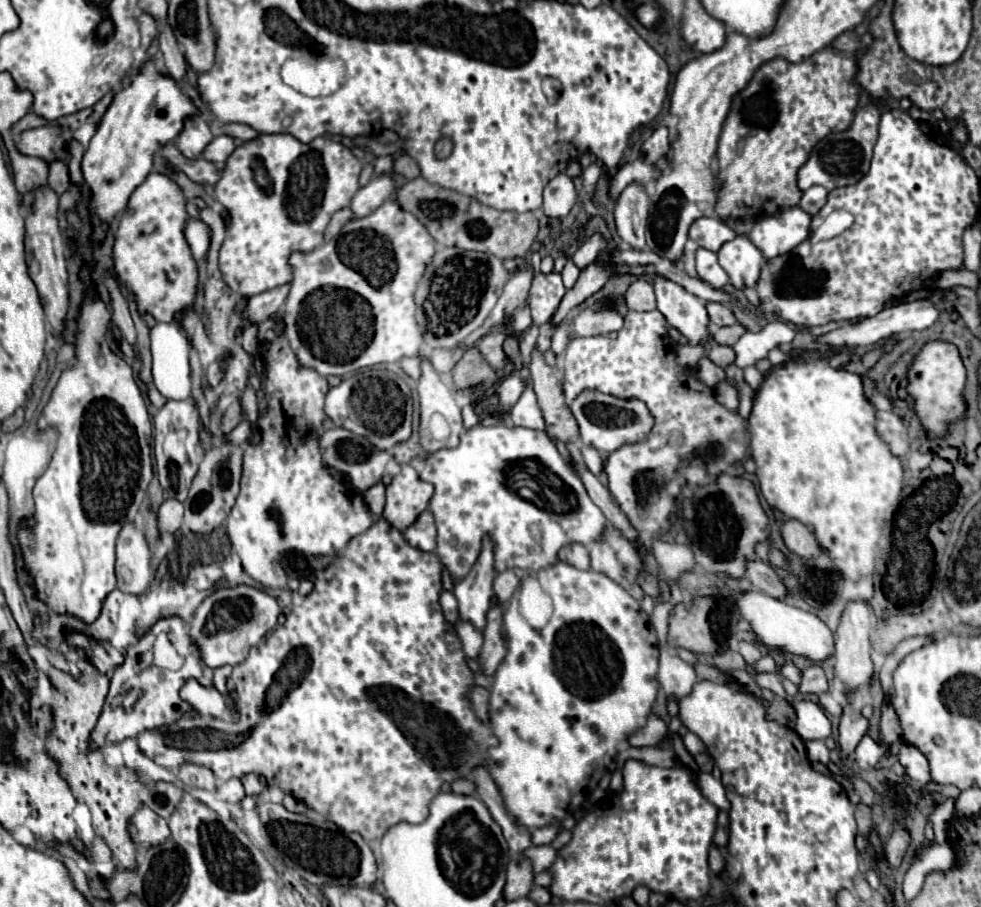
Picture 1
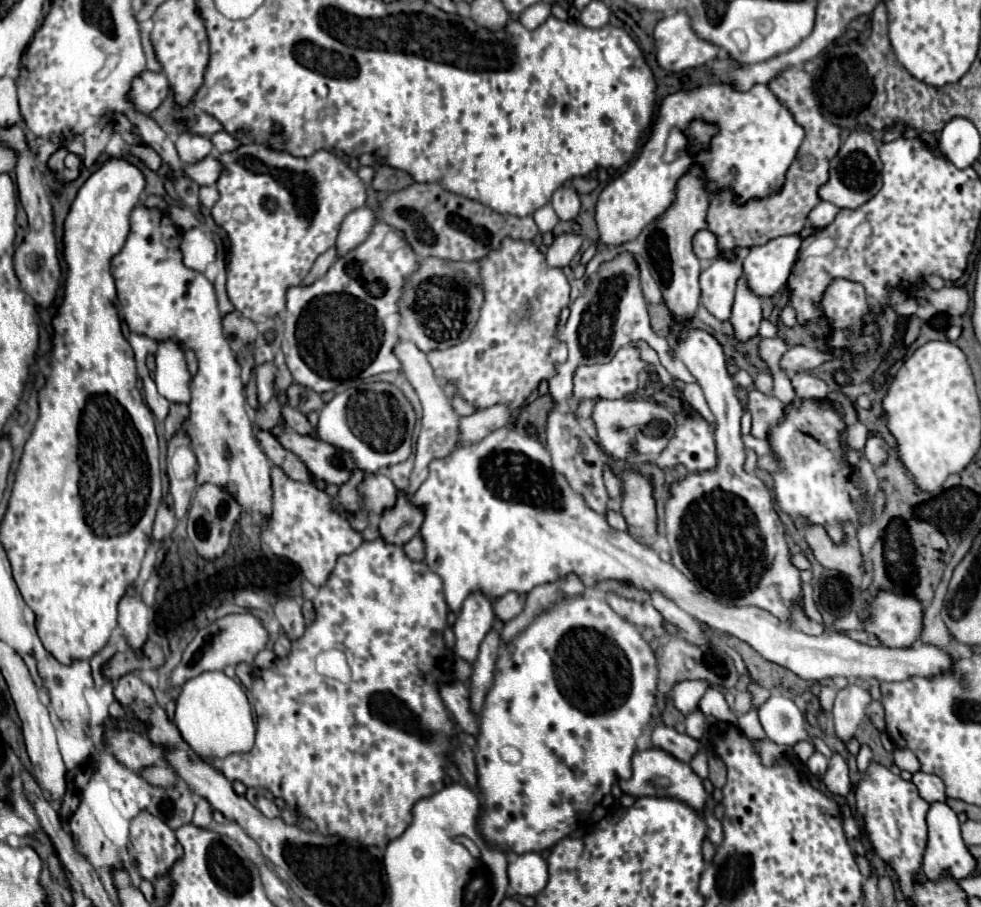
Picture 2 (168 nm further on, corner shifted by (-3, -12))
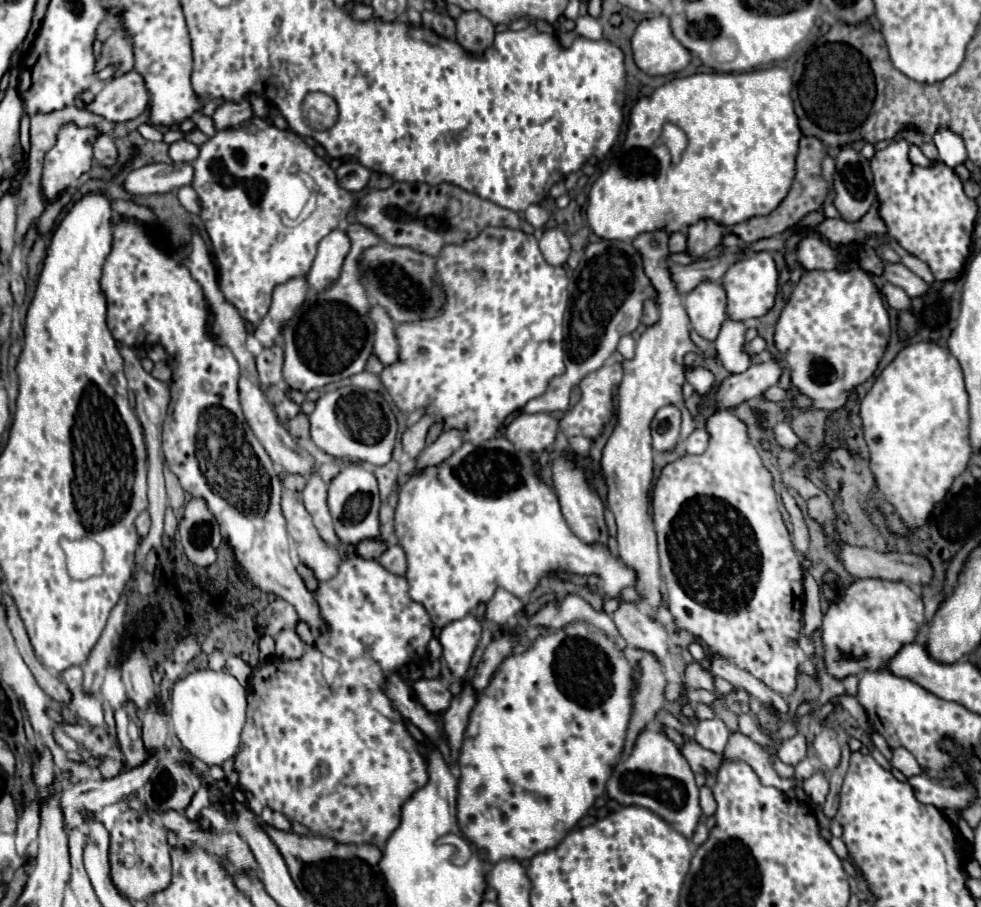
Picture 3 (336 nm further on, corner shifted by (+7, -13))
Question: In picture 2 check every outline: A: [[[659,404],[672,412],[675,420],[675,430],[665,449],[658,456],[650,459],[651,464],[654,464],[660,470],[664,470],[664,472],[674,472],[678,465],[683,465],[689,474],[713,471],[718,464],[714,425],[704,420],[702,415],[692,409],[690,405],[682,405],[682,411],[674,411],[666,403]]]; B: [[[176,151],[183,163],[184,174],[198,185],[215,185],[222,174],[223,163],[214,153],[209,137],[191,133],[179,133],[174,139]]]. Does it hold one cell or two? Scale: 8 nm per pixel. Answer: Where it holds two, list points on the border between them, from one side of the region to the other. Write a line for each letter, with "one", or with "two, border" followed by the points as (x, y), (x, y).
A: one
B: two, border (213, 153), (208, 153), (196, 162), (183, 164)

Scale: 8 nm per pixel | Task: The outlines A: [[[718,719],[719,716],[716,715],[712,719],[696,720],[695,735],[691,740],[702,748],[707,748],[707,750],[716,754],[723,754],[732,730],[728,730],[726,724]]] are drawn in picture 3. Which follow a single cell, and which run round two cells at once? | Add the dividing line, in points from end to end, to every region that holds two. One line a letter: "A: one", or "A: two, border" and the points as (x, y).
A: one

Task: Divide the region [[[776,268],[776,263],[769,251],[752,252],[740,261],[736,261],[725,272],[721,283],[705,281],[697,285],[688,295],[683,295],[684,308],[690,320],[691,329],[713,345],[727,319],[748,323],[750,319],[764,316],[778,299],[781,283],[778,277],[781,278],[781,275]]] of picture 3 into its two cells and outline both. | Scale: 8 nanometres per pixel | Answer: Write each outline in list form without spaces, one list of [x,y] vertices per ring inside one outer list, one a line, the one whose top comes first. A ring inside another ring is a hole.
[[[769,251],[752,252],[745,258],[736,261],[722,277],[721,286],[727,296],[727,319],[748,323],[750,319],[764,316],[775,305],[778,299],[781,278],[776,270],[773,256]]]
[[[702,282],[683,295],[683,303],[691,329],[713,345],[727,320],[727,296],[721,283]]]

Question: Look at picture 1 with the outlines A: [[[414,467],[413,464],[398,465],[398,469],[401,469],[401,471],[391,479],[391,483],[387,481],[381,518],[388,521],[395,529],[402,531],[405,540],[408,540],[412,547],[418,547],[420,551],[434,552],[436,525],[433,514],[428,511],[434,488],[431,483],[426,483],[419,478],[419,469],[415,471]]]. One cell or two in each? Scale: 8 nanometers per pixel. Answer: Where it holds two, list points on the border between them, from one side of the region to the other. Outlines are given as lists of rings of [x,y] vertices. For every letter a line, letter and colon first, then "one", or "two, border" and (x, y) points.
A: two, border (427, 510), (423, 510), (402, 532)

